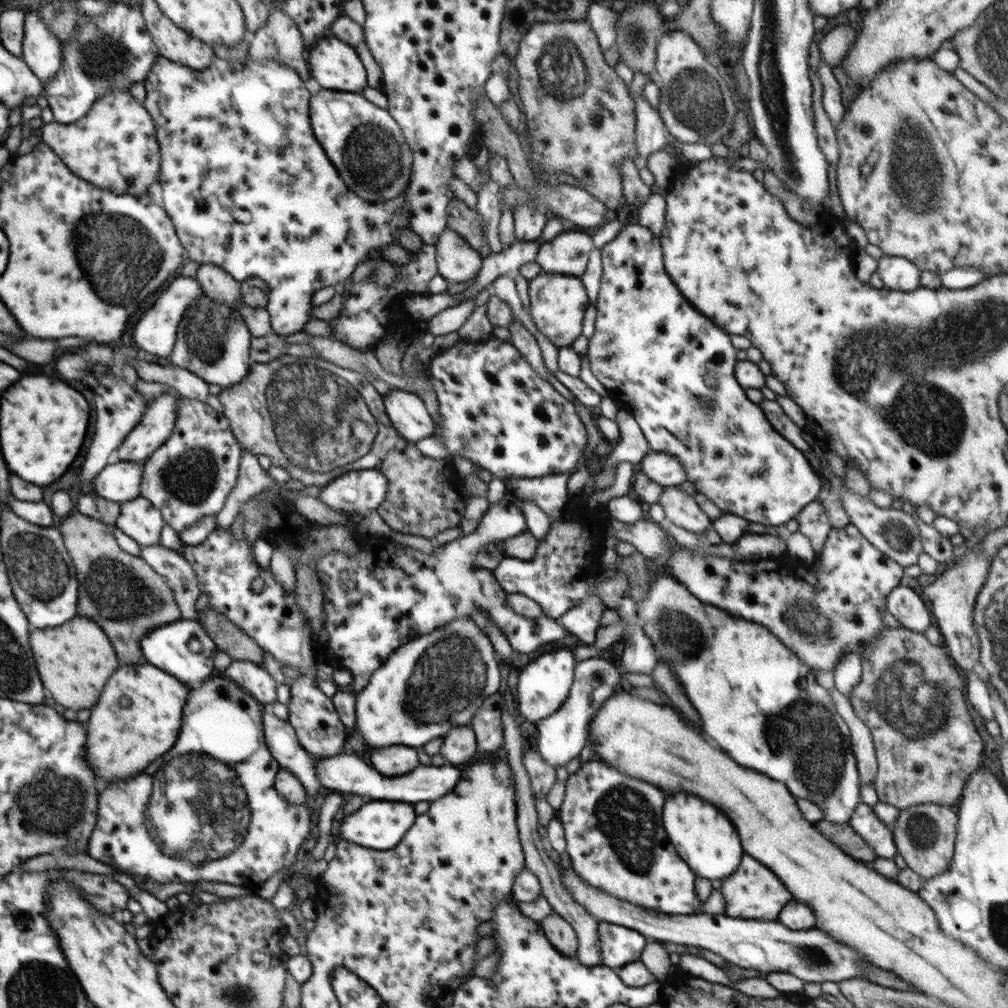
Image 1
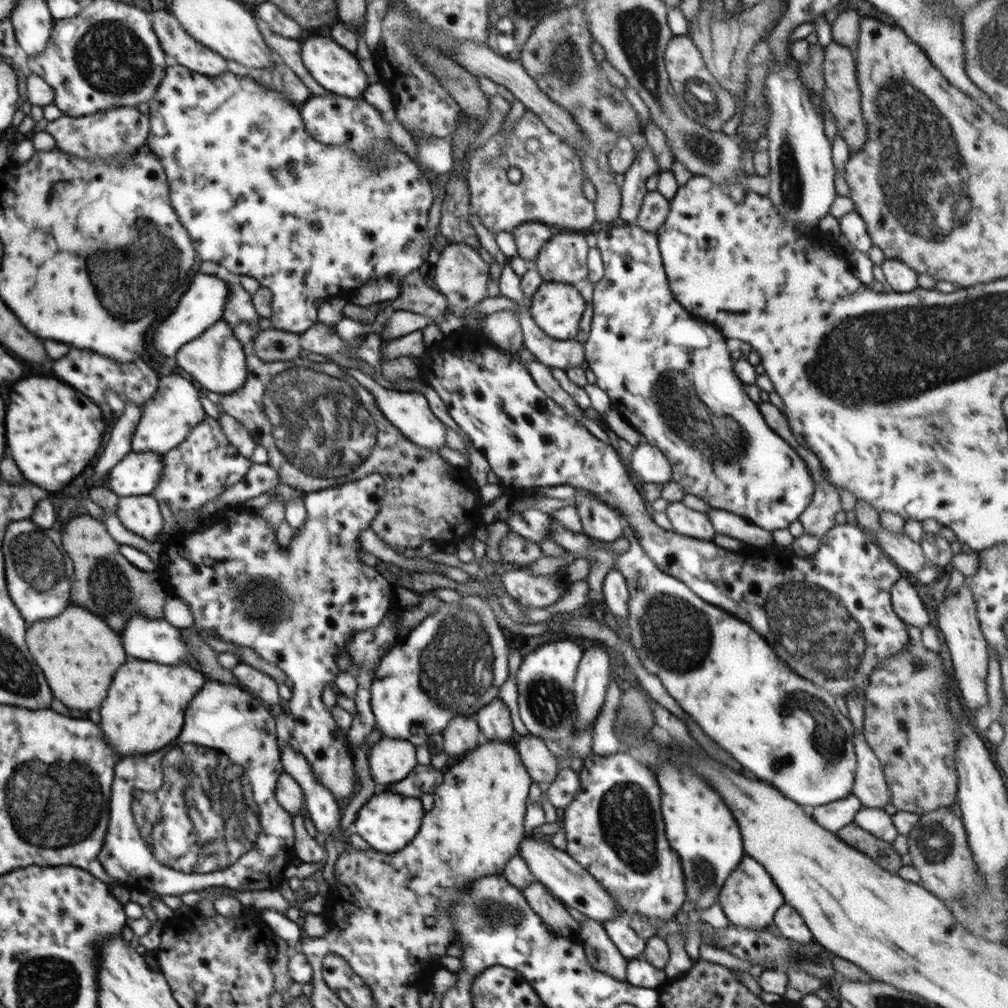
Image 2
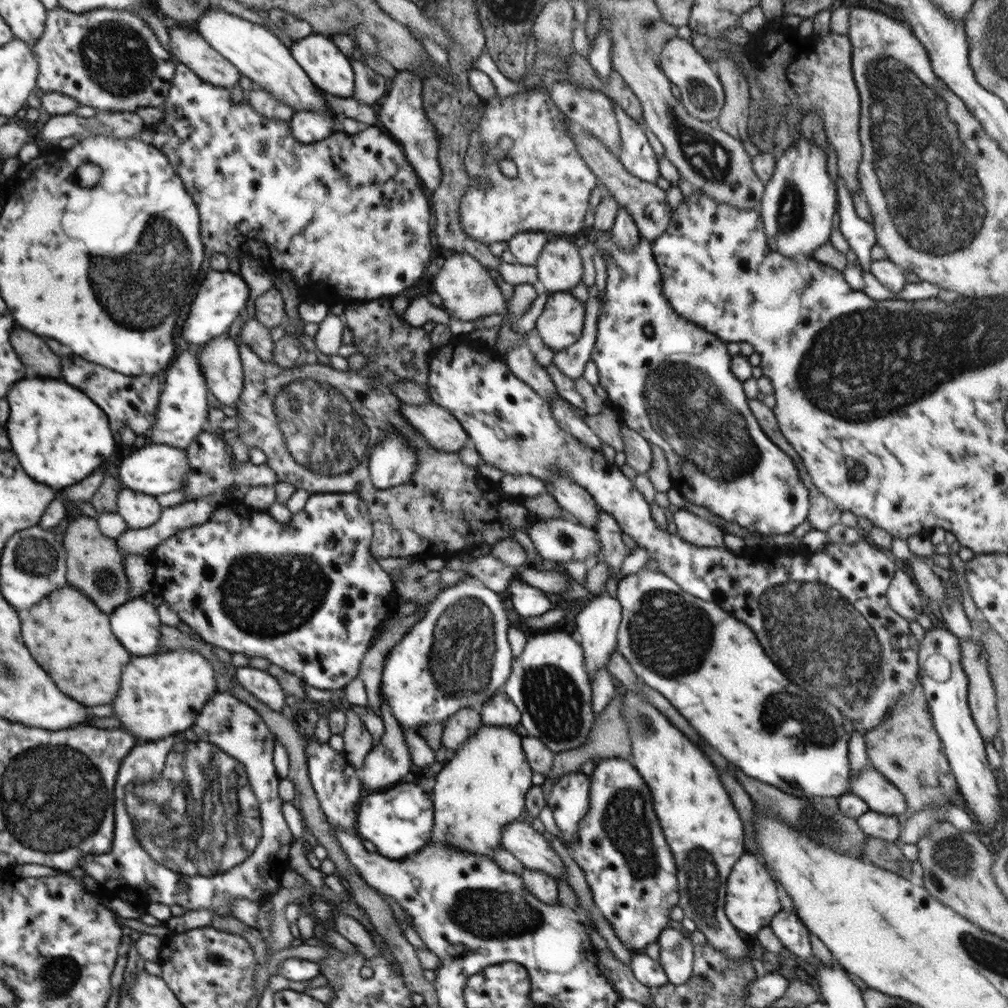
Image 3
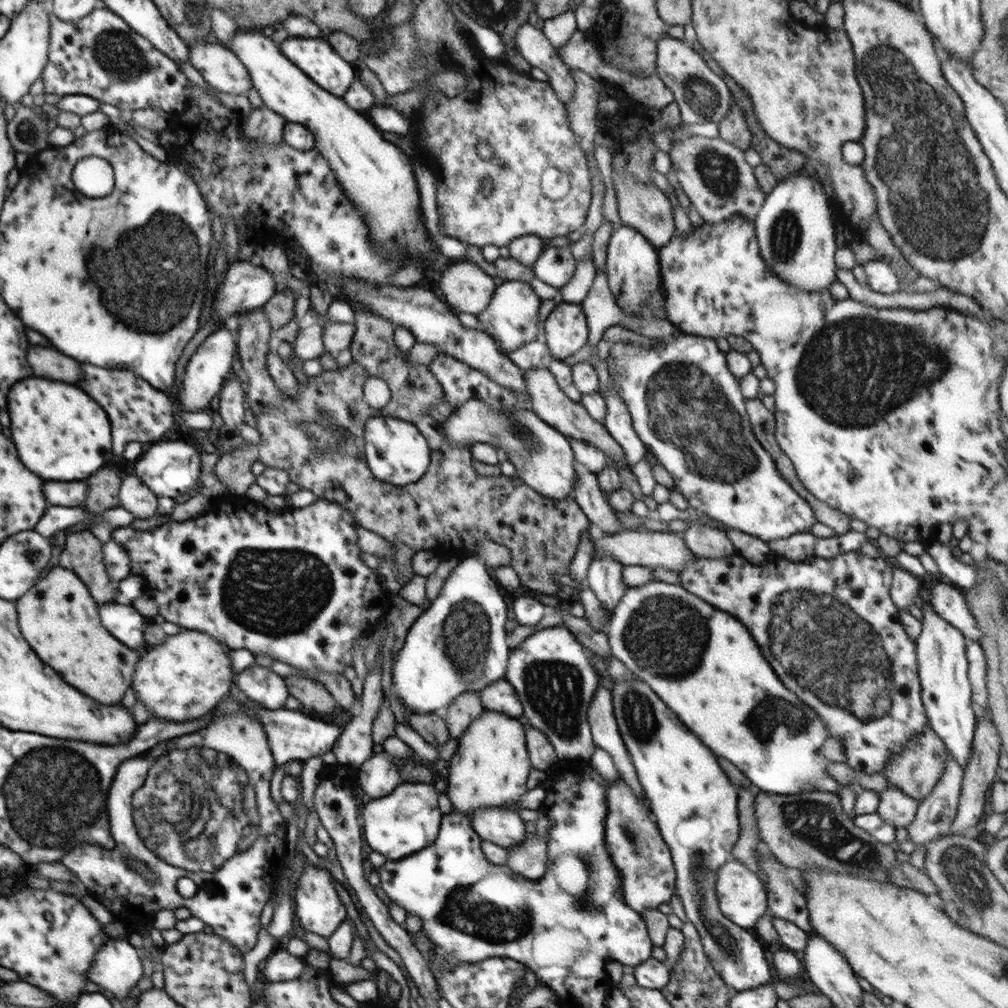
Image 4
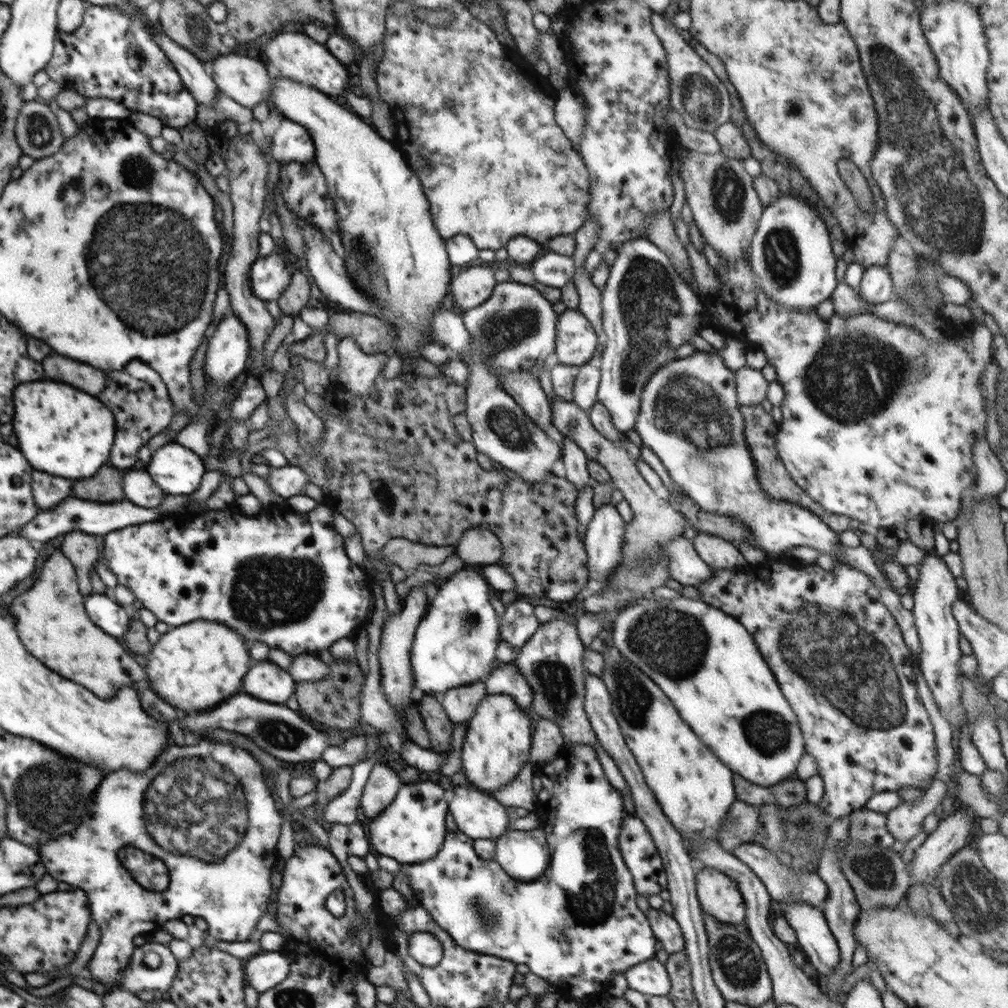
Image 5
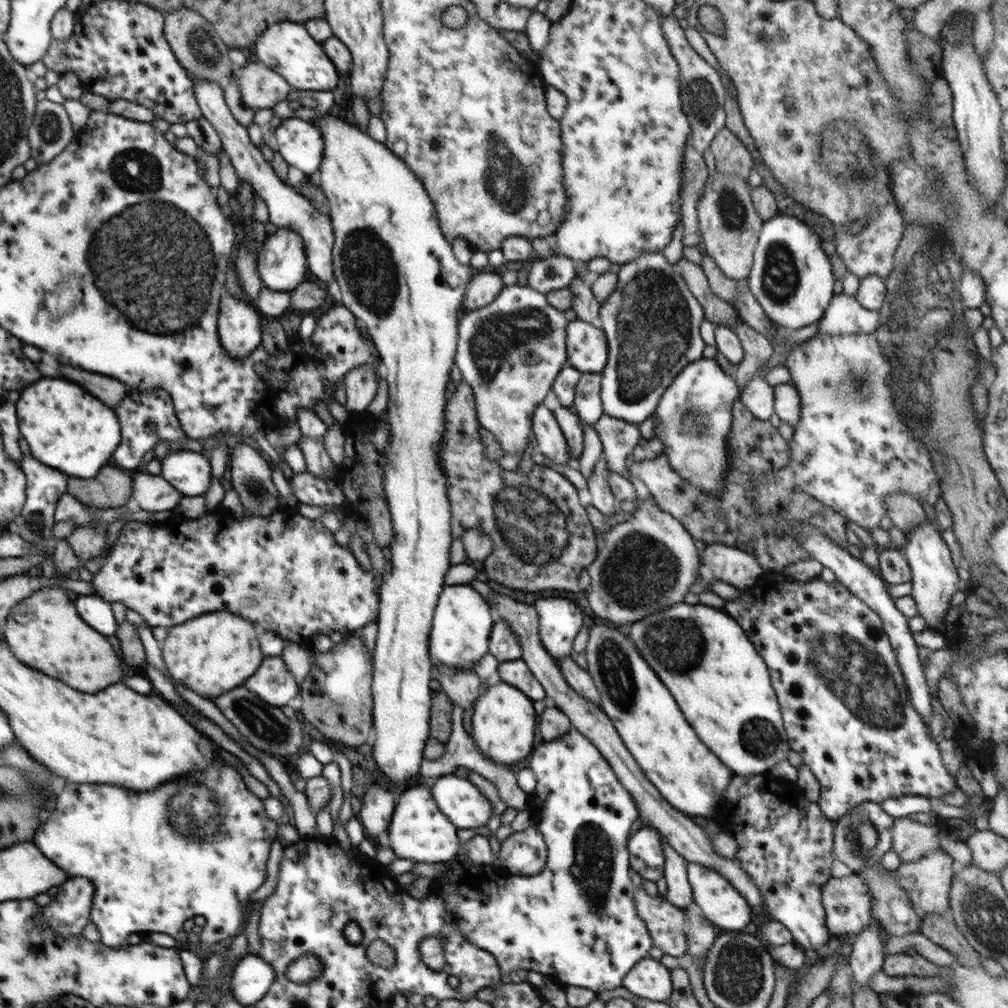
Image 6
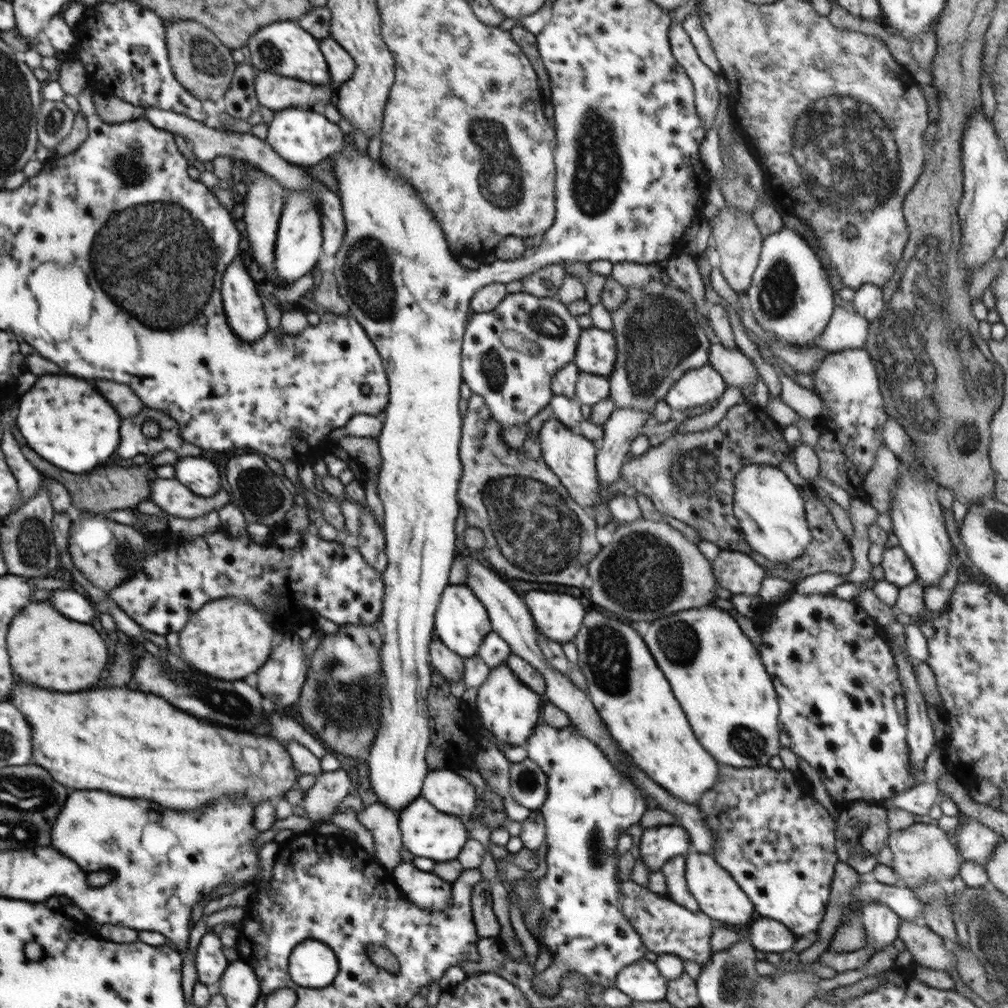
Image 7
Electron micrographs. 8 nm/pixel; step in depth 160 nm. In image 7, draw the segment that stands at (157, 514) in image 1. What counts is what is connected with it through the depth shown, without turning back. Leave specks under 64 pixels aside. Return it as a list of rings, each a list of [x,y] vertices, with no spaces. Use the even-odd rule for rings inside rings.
[[[158,477],[150,483],[149,500],[157,504],[164,512],[178,518],[200,518],[212,510],[219,511],[232,501],[231,494],[224,488],[221,488],[214,496],[200,498],[174,479]]]

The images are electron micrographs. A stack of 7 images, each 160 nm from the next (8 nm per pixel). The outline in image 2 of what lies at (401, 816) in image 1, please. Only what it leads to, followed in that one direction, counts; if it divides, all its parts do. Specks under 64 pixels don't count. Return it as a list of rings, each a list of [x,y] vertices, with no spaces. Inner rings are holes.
[[[384,792],[368,799],[354,820],[354,828],[356,834],[368,843],[369,848],[380,853],[392,854],[408,847],[420,831],[422,818],[424,818],[424,810],[418,798],[406,798],[400,794]]]

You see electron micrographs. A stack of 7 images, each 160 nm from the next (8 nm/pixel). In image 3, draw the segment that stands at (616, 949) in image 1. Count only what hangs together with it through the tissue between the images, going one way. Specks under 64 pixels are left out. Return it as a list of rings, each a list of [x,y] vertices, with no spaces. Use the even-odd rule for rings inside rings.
[[[602,758],[596,762],[591,778],[590,806],[578,823],[576,839],[568,845],[568,854],[583,870],[593,901],[610,923],[616,936],[631,953],[640,953],[659,937],[670,920],[670,911],[679,901],[677,868],[674,855],[664,839],[646,781],[636,767],[624,758]]]

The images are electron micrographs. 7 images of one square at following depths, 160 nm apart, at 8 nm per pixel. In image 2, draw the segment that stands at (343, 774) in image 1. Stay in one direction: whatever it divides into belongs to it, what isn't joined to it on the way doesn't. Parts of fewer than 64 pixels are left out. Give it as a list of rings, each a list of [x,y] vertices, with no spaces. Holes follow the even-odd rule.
[[[417,764],[406,778],[390,783],[388,790],[414,798],[422,798],[424,794],[433,795],[442,782],[443,774],[444,769],[436,769],[431,764]]]

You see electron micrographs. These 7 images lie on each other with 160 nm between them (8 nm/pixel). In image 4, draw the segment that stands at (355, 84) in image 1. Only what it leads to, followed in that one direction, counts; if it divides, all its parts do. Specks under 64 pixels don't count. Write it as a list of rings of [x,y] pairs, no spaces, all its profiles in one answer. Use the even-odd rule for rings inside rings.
[[[289,37],[279,45],[279,49],[292,64],[295,64],[317,85],[320,85],[320,88],[339,97],[342,97],[348,88],[350,88],[350,85],[358,75],[358,72],[352,67],[351,63],[346,62],[335,51],[326,38]]]

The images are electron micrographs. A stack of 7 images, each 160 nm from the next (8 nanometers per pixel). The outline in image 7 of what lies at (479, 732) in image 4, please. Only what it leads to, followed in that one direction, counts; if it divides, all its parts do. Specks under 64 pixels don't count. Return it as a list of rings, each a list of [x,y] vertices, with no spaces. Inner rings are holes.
[[[506,664],[493,667],[488,673],[483,685],[477,688],[476,715],[480,717],[486,730],[490,730],[495,736],[498,745],[526,746],[528,737],[538,724],[540,718],[540,695],[526,686],[516,675],[515,672]]]

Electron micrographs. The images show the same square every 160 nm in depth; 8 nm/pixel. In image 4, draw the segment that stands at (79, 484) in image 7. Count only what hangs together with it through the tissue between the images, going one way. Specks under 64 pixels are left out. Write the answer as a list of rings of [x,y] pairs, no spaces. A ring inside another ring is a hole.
[[[102,468],[92,478],[88,478],[88,496],[86,496],[86,510],[100,514],[105,510],[118,507],[120,504],[119,490],[122,476],[114,470]]]

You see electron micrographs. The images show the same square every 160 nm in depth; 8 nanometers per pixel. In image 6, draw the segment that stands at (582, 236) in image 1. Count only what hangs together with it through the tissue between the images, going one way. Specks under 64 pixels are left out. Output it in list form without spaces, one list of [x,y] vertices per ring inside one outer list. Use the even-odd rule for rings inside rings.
[[[567,256],[541,258],[533,263],[527,275],[527,285],[542,294],[569,286],[578,276],[576,262]]]

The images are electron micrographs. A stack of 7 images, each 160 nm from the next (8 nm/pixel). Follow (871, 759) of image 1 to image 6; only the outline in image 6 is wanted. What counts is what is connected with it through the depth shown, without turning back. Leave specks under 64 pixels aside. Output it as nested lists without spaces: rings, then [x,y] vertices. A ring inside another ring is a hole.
[[[908,817],[894,820],[891,840],[901,863],[912,863],[941,848],[940,835],[933,824],[920,824]]]

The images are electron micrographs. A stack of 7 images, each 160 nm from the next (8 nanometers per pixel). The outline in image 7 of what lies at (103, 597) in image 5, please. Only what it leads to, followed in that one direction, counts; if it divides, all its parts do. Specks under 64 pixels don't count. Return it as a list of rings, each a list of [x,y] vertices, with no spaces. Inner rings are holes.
[[[52,589],[52,596],[48,601],[55,606],[56,611],[62,612],[66,618],[72,618],[76,622],[92,622],[96,617],[96,605],[89,597],[72,589]]]

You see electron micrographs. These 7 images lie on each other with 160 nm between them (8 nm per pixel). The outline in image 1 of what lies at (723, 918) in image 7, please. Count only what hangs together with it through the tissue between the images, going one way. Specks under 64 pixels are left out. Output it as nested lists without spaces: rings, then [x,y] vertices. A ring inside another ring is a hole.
[[[745,855],[738,868],[722,881],[721,891],[726,906],[724,914],[732,918],[776,921],[784,905],[794,900],[778,876],[749,855]]]

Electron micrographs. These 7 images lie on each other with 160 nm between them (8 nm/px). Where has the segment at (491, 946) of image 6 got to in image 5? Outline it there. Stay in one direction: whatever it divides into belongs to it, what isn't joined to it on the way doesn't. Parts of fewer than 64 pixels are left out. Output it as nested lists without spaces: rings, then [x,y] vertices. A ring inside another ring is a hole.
[[[565,744],[563,749],[552,760],[538,765],[534,773],[542,781],[542,790],[536,796],[535,809],[539,818],[539,829],[543,833],[551,851],[550,867],[547,868],[540,879],[534,881],[518,881],[511,878],[494,860],[480,859],[476,855],[473,846],[474,839],[466,836],[460,830],[454,833],[446,832],[444,845],[442,845],[442,849],[440,849],[440,852],[438,852],[438,855],[434,859],[410,864],[408,867],[401,866],[401,870],[398,873],[406,873],[406,878],[408,878],[414,899],[430,913],[430,916],[437,924],[450,935],[450,938],[458,946],[461,946],[460,948],[464,948],[468,952],[476,952],[476,954],[491,955],[502,960],[508,960],[514,963],[514,965],[525,964],[530,969],[530,973],[543,978],[550,984],[554,984],[554,987],[564,986],[564,988],[568,988],[568,992],[572,994],[572,999],[580,1000],[580,998],[584,998],[584,994],[602,992],[608,986],[608,982],[612,982],[614,976],[618,976],[618,974],[622,974],[622,972],[627,971],[630,967],[655,957],[657,952],[657,938],[653,934],[651,924],[645,912],[642,912],[636,905],[637,894],[634,884],[632,884],[632,876],[624,863],[618,846],[620,827],[622,827],[622,822],[626,814],[622,794],[606,778],[606,773],[595,749],[588,745]]]

